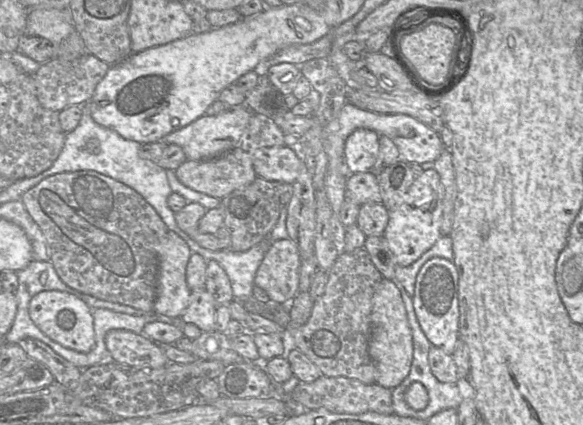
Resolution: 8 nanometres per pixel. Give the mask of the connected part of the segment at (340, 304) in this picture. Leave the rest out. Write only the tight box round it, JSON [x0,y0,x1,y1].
[285,248,383,384]

